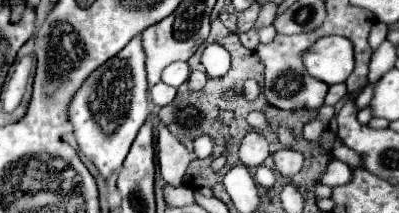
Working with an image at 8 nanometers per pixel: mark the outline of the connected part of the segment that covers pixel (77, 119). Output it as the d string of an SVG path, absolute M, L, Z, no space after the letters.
M135 36L115 58L109 58L91 72L69 102L67 114L77 146L99 168L101 176L111 176L119 170L139 126L151 114L151 110L147 112L147 74L143 62L143 46L139 36Z

